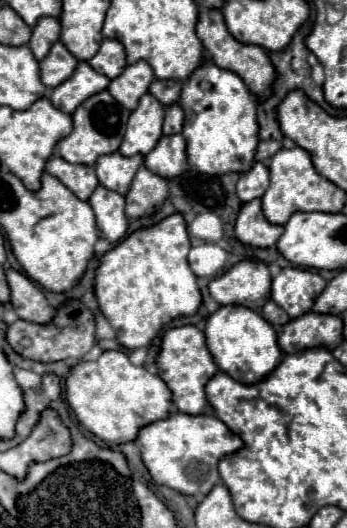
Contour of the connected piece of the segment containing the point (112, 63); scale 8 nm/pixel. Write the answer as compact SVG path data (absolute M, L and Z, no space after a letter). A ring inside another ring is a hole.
M104 38L96 56L88 60L88 64L108 76L108 78L114 78L118 76L118 72L122 72L122 68L126 66L126 54L124 54L124 48L118 40L110 40L110 38Z

